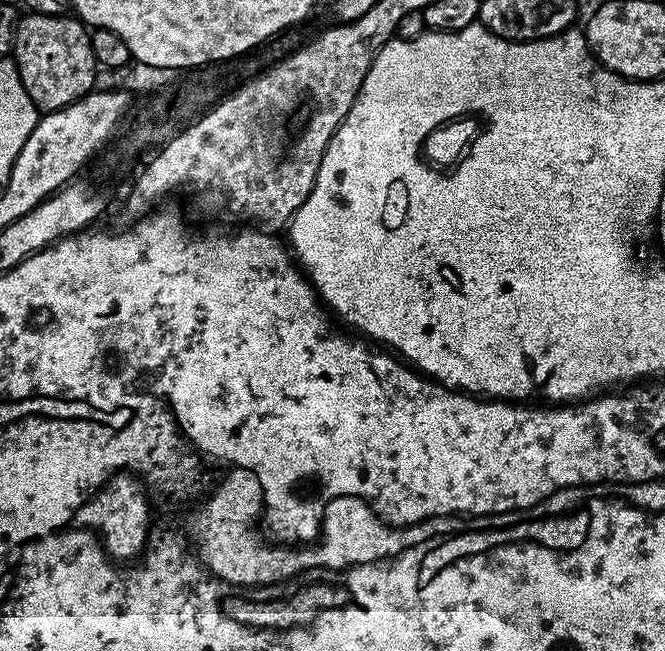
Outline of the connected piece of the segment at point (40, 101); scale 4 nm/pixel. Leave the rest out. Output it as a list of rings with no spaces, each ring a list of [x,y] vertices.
[[[41,12],[21,15],[16,25],[14,59],[22,86],[26,86],[26,94],[30,94],[41,113],[70,106],[97,87],[98,65],[89,29],[71,15],[47,16]]]

